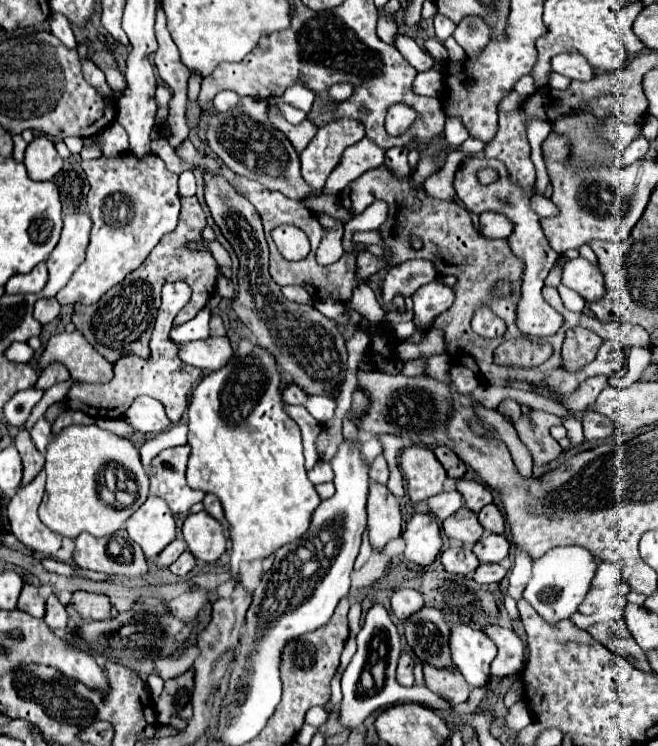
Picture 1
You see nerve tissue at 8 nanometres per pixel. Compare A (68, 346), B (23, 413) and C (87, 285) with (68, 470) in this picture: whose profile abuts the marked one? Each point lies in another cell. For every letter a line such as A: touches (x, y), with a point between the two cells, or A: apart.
A: apart
B: apart
C: apart

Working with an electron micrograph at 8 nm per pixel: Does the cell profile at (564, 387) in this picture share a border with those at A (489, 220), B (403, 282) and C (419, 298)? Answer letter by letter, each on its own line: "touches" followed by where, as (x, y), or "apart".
A: touches (491, 237)
B: touches (422, 259)
C: touches (445, 309)

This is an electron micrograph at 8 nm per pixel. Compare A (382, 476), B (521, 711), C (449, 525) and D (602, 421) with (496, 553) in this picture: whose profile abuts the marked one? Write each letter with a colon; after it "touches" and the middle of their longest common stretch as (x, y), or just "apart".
A: apart
B: apart
C: touches (479, 539)
D: apart

